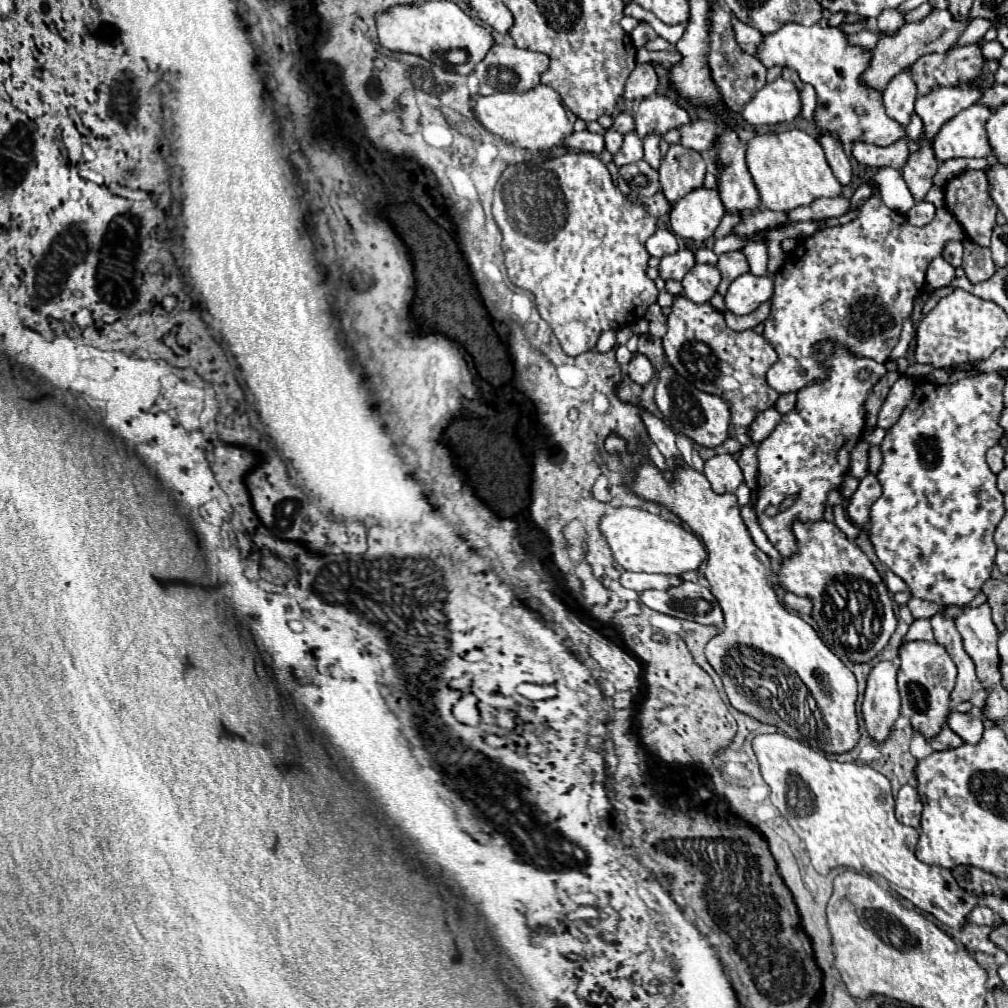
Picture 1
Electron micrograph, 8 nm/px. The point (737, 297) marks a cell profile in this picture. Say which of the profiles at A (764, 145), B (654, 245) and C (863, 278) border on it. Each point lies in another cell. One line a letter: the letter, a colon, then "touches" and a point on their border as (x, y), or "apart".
A: apart
B: apart
C: touches (773, 287)

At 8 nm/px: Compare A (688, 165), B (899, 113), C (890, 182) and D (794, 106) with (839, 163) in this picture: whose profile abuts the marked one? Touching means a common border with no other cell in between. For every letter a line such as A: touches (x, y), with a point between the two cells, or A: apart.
A: apart
B: apart
C: apart
D: apart

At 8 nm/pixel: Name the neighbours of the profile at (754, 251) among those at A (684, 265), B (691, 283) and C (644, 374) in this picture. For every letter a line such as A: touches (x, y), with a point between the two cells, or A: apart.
A: apart
B: apart
C: apart

